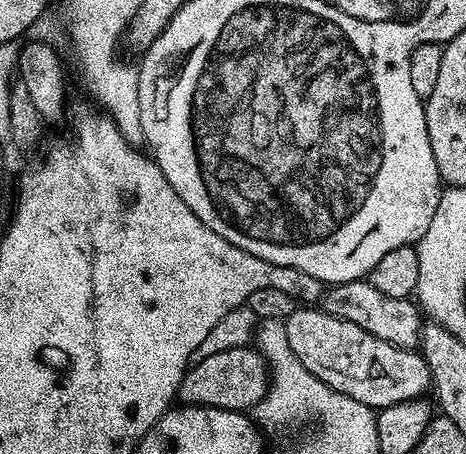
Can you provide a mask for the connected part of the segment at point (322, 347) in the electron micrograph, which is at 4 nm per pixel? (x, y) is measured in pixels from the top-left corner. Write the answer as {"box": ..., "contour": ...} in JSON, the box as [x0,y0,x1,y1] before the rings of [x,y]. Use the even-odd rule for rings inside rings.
{"box":[283,307,432,411],"contour":[[[296,307],[293,313],[283,320],[286,327],[286,339],[290,343],[290,351],[298,355],[298,363],[310,371],[322,383],[326,383],[334,391],[342,395],[350,395],[350,399],[358,399],[358,403],[366,403],[377,411],[397,405],[403,401],[414,401],[429,392],[432,376],[428,364],[416,349],[399,349],[394,343],[386,343],[386,339],[378,339],[378,335],[370,335],[370,331],[362,331],[358,323],[346,323],[346,319],[338,319],[325,313],[320,307]]]}

